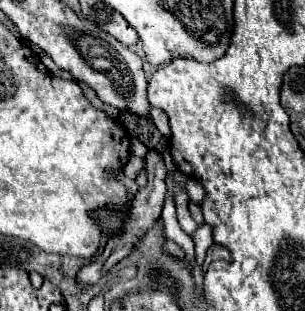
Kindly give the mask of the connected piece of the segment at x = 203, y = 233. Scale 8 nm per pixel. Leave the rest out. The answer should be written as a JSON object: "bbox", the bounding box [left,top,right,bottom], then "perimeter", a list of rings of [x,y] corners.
{"bbox":[193,224,213,264],"perimeter":[[[201,224],[201,226],[199,226],[199,230],[197,230],[197,232],[195,232],[195,236],[193,236],[193,242],[195,242],[197,262],[199,262],[199,264],[203,264],[203,260],[205,260],[205,252],[207,252],[207,248],[213,244],[211,228],[209,228],[209,226],[205,226],[205,224]]]}

